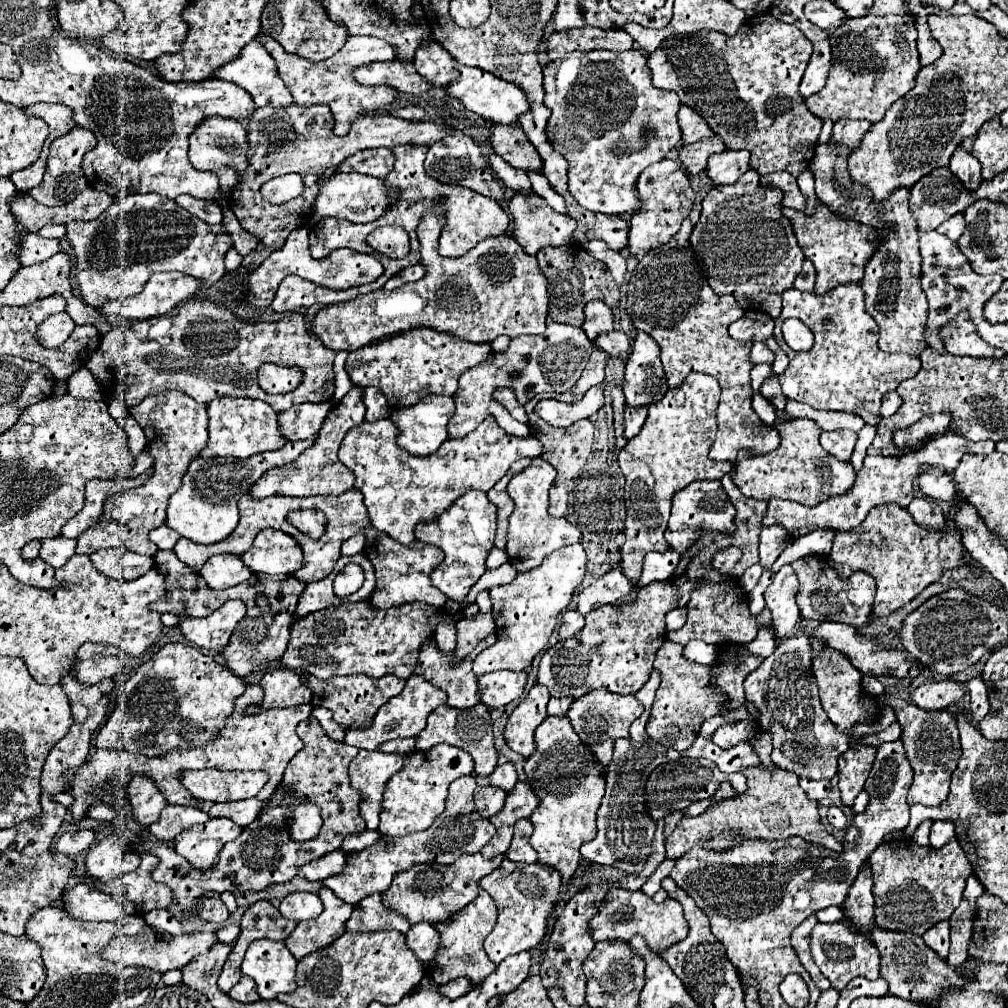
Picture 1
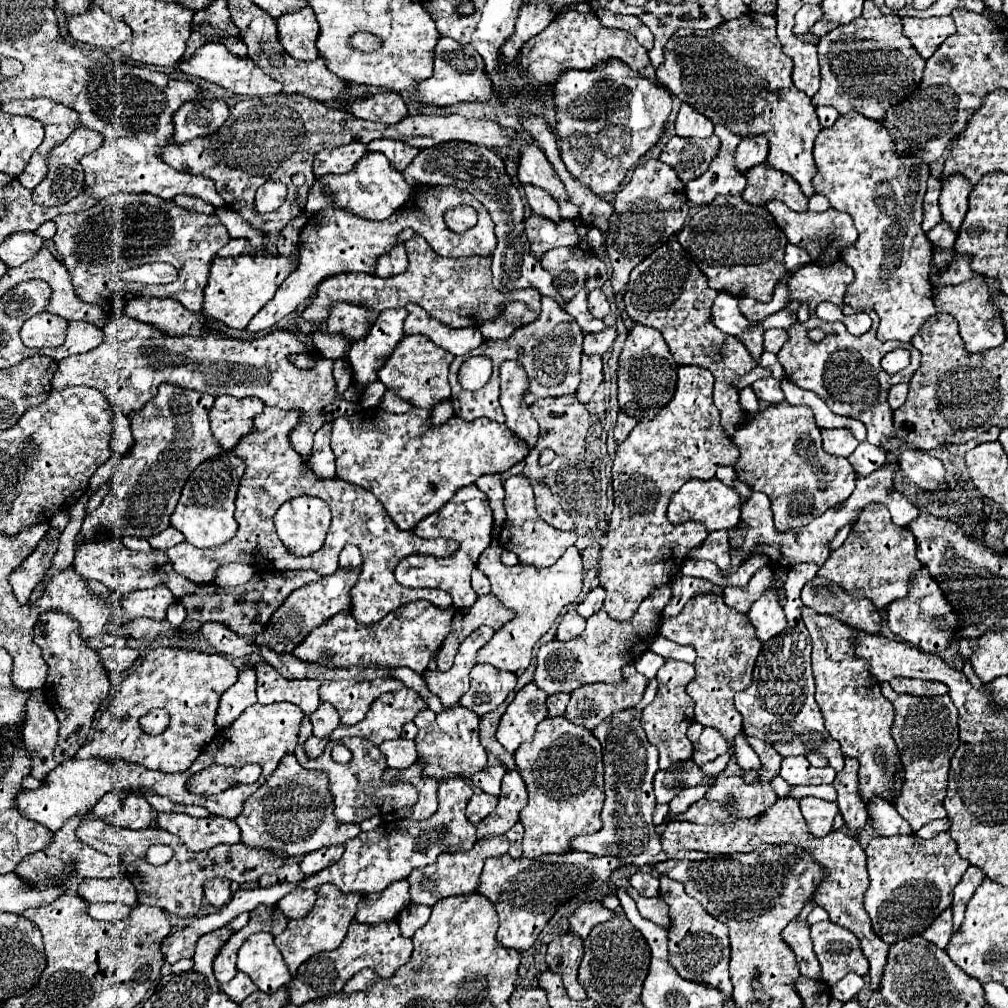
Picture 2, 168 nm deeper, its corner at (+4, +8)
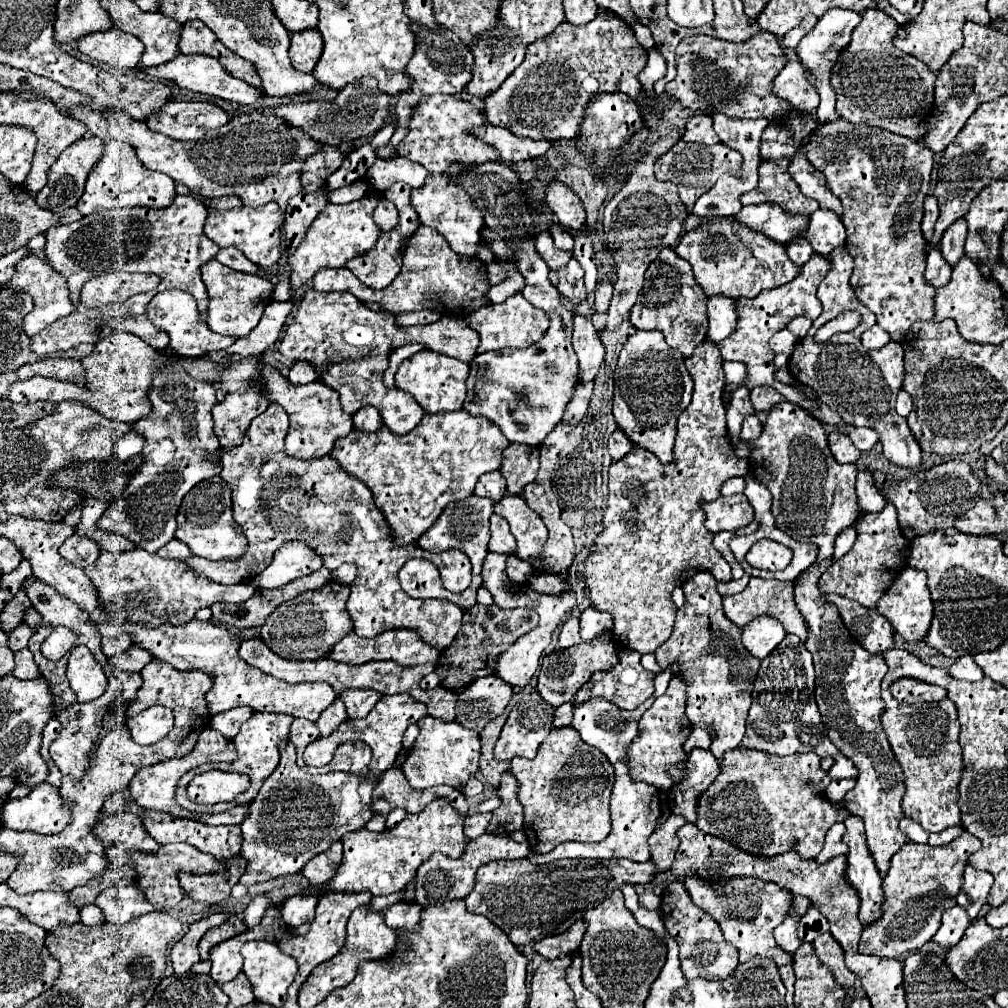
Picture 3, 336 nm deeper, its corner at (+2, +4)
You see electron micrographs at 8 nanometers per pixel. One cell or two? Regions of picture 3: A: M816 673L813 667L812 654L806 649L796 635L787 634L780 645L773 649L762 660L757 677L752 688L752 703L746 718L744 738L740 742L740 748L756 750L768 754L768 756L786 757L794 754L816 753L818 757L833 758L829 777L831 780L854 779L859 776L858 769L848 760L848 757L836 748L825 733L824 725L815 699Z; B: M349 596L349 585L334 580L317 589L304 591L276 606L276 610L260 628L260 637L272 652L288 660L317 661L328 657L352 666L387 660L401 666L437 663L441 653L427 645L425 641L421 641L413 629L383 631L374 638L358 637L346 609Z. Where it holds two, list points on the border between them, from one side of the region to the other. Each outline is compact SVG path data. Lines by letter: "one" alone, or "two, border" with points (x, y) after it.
A: one
B: two, border (352, 631), (348, 632), (332, 647), (328, 652), (328, 656)

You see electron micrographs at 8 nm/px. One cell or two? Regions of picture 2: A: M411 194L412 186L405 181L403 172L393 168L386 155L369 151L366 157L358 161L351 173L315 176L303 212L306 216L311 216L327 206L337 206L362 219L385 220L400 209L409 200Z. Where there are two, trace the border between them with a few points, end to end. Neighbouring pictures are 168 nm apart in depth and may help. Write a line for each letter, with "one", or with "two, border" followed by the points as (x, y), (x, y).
A: one

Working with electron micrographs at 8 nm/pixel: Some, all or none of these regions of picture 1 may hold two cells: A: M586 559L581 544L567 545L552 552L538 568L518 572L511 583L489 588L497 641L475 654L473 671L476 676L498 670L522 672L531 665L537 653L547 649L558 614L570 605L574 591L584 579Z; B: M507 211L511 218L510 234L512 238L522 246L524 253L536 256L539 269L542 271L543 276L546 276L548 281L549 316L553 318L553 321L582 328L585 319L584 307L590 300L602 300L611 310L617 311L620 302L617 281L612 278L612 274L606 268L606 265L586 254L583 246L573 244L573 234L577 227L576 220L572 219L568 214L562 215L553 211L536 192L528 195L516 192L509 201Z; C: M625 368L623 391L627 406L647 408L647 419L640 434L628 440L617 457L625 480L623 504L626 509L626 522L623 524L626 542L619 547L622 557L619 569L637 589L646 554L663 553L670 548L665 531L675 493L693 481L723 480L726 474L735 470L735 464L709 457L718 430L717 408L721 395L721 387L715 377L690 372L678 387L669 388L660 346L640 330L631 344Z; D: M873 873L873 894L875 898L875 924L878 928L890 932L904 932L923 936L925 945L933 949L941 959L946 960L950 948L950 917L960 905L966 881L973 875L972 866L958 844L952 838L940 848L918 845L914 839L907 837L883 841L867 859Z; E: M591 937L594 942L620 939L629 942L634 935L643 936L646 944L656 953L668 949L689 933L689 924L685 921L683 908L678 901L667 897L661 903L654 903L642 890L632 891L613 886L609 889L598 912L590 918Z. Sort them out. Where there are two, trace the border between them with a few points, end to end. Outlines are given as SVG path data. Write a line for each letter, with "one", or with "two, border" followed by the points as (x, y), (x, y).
A: one
B: two, border (572, 245), (545, 246), (536, 256)
C: two, border (669, 388), (664, 396), (648, 408)
D: two, border (948, 920), (940, 920), (933, 924), (923, 936)
E: one

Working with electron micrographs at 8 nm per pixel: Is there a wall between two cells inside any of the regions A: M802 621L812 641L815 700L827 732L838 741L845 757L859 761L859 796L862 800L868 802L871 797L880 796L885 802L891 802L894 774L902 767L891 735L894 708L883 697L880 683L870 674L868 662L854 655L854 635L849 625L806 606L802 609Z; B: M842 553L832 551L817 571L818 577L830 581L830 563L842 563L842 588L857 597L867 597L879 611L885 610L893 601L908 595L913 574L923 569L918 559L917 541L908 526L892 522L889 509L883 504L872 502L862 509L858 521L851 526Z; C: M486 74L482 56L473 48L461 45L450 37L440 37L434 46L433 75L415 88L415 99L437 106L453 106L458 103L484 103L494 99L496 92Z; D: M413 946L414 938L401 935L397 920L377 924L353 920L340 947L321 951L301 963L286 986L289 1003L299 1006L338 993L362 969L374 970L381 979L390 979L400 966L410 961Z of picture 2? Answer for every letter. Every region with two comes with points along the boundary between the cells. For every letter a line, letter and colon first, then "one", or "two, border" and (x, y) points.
A: one
B: one
C: one
D: one

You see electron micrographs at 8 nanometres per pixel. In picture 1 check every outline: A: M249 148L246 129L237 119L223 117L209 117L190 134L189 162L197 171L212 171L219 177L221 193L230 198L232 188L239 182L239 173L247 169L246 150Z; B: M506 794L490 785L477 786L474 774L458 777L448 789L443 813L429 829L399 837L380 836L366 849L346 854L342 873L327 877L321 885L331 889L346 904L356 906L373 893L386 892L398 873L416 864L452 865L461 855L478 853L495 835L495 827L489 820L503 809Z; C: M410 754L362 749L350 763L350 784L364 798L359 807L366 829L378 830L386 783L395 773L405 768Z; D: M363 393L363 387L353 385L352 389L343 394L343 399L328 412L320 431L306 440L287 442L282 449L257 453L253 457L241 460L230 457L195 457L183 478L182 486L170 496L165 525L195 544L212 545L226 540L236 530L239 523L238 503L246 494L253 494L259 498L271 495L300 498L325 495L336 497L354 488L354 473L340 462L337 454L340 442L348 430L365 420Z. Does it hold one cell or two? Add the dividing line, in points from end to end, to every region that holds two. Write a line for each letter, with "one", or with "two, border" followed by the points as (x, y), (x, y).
A: one
B: two, border (476, 785), (473, 792), (475, 809), (479, 816), (489, 819)
C: one
D: two, border (318, 433), (310, 447), (296, 460), (267, 471), (248, 490), (249, 493)

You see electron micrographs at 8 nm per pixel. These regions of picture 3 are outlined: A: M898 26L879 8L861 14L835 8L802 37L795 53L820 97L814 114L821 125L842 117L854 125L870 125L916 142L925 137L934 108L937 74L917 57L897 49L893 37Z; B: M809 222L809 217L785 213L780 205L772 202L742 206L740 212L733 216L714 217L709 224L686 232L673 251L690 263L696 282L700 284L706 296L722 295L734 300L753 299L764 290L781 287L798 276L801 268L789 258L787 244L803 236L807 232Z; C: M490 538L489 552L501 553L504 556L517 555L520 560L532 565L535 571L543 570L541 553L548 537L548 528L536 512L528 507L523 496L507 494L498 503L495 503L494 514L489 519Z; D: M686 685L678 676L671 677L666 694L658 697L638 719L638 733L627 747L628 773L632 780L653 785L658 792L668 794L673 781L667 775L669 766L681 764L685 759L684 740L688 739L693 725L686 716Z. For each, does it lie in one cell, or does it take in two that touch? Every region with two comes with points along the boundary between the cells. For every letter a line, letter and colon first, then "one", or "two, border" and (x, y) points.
A: two, border (861, 13), (847, 45), (832, 68), (830, 81), (836, 95), (834, 108), (839, 116)
B: two, border (732, 217), (748, 228), (762, 232), (769, 238), (786, 246)
C: two, border (494, 514), (499, 514), (507, 522), (515, 540), (515, 553)
D: one

